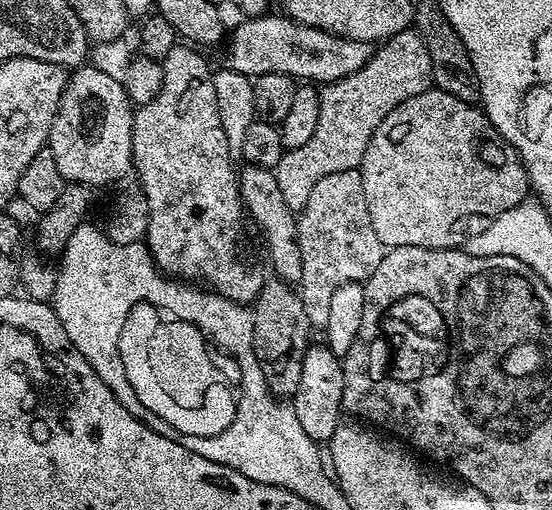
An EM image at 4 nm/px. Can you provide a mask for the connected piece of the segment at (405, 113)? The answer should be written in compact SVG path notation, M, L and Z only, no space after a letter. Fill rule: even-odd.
M434 86L428 88L426 92L401 102L401 106L397 106L397 110L393 110L393 114L389 114L385 122L381 122L381 126L377 126L373 138L369 138L365 158L358 169L361 174L361 186L365 186L365 206L369 210L369 222L373 222L373 230L377 238L381 238L384 249L400 248L401 246L459 248L466 245L467 240L473 238L473 234L481 234L481 230L485 230L493 222L493 218L505 214L505 210L517 206L517 202L526 200L529 196L527 171L521 158L515 152L513 145L501 138L501 134L483 113L482 107L469 102L461 102L461 98L453 98L453 94L442 92Z

